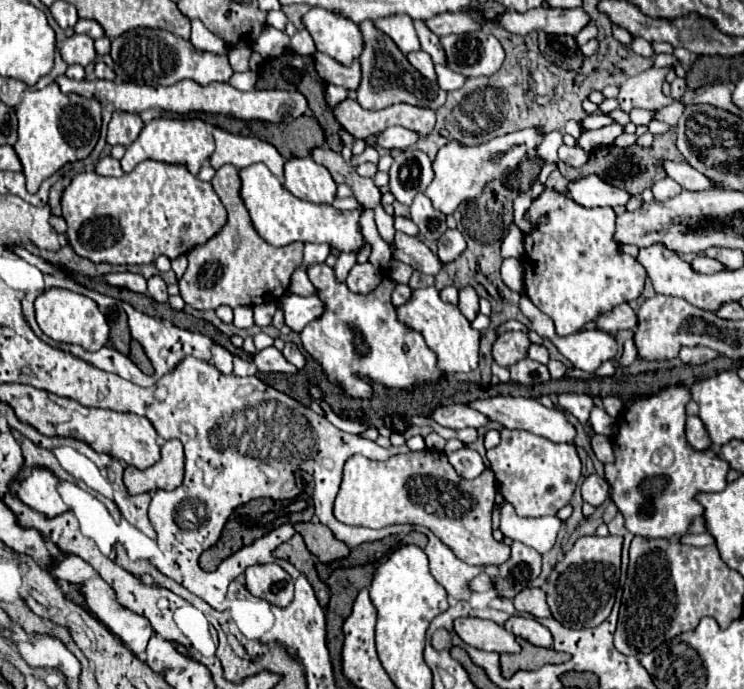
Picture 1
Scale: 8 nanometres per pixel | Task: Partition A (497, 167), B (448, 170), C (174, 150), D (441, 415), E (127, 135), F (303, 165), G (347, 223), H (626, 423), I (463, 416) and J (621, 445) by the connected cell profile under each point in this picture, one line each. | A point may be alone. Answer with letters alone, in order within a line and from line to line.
A B
C
D I
E
F
G
H J

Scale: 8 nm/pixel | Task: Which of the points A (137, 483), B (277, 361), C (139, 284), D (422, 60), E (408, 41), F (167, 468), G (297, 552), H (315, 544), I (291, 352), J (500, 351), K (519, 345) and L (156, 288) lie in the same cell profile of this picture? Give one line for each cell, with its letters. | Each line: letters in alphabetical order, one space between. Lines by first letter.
A F
B
C
D
E
G
H
I
J K
L

